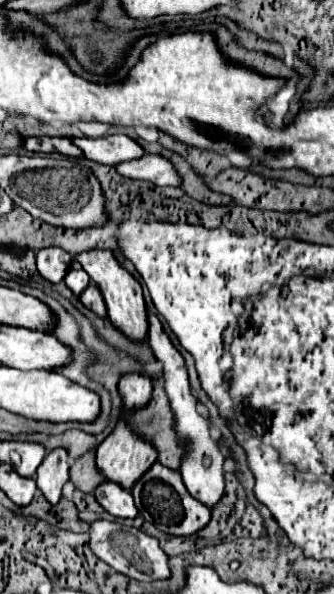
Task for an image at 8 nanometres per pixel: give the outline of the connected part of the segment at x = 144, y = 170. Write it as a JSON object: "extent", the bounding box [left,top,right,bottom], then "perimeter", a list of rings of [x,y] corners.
{"extent":[115,154,181,186],"perimeter":[[[143,154],[141,158],[121,162],[115,168],[123,178],[131,180],[147,180],[155,186],[179,186],[181,178],[173,164],[157,154]]]}

